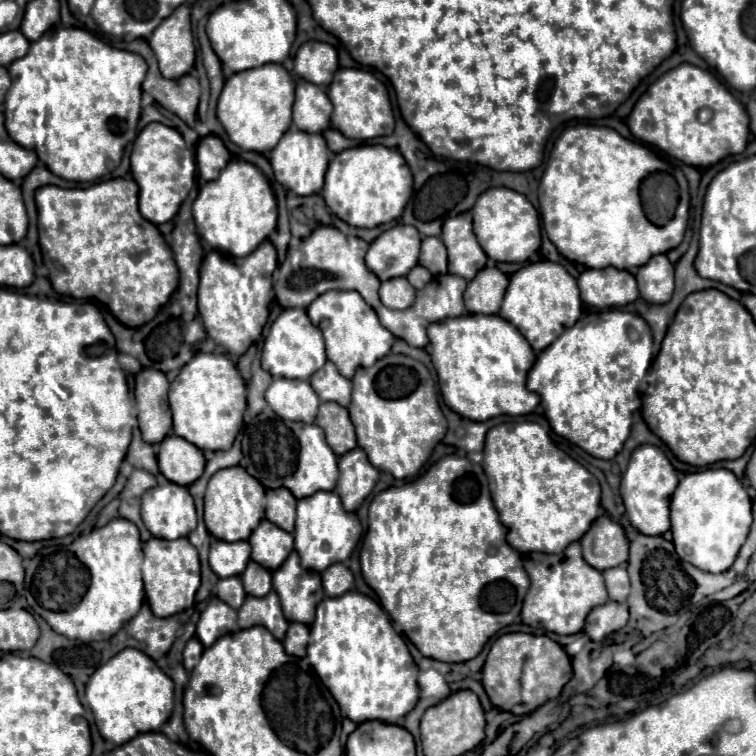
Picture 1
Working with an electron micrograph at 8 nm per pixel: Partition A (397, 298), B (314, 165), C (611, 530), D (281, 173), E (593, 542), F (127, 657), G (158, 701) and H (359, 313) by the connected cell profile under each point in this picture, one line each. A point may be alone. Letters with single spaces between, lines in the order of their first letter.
A
B D
C E
F G
H

